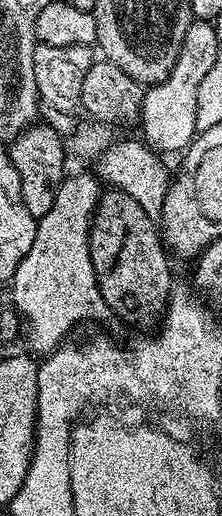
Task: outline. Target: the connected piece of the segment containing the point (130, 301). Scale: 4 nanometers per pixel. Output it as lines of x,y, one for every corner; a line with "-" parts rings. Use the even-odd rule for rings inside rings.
108,188
100,195
100,203
97,204
95,212
92,214
92,227
90,228
90,236
88,237
90,244
90,260
94,264
94,276
98,280
98,288
102,292
102,300
107,304
109,311
117,319
123,320
125,323
137,322
140,326
148,326
152,321
159,319
164,311
168,308
168,299
172,297
174,283
172,283
172,272
168,268
169,251
166,249
166,243
162,237
161,231
158,229
157,219
149,216
142,204
138,204
138,200
134,200
134,196
126,196
126,192
115,188

